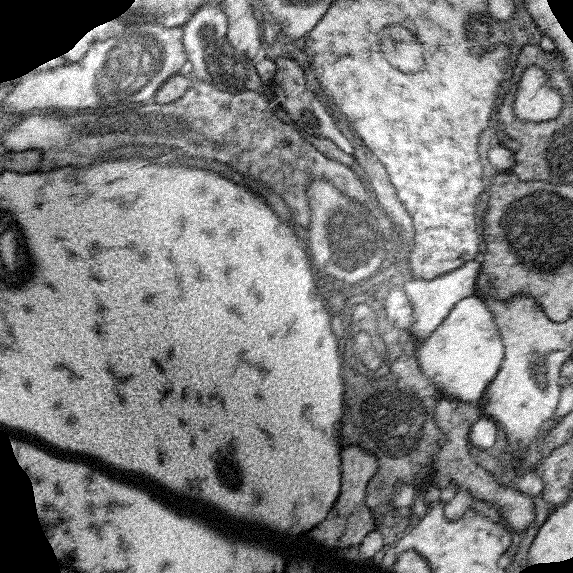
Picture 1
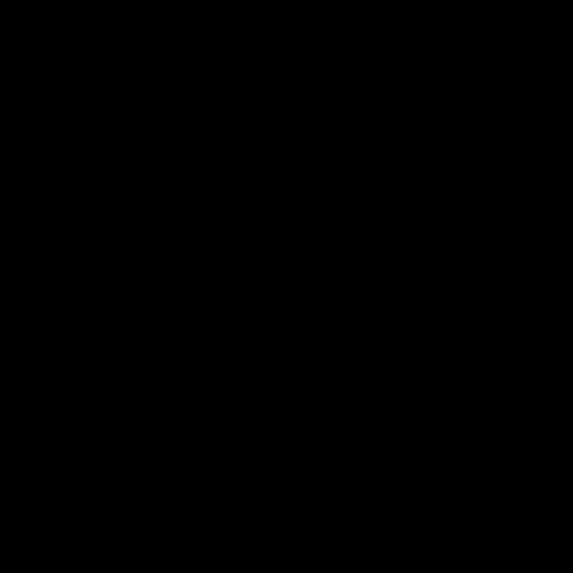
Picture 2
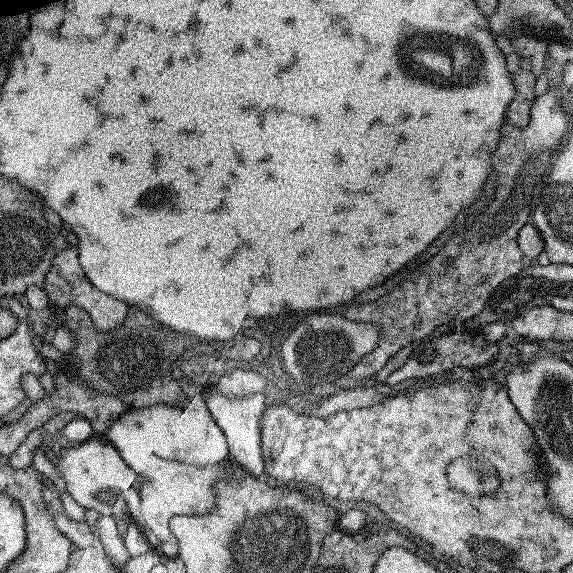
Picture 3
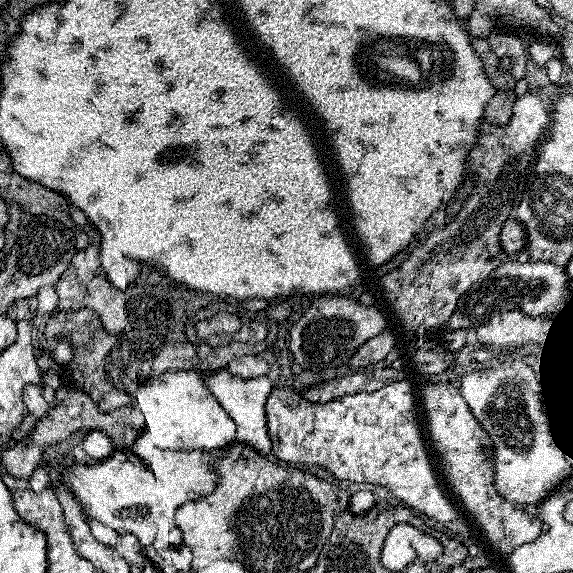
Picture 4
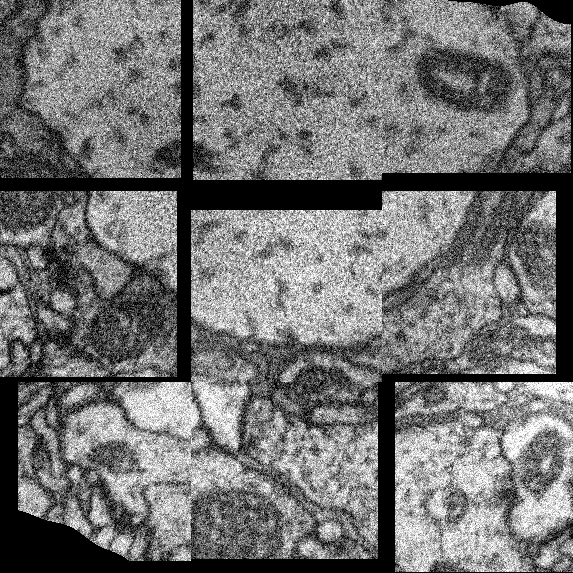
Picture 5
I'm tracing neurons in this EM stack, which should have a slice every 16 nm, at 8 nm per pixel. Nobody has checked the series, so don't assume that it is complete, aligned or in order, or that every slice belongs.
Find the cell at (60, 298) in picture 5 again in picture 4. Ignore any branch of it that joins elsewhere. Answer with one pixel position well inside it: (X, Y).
(64, 354)

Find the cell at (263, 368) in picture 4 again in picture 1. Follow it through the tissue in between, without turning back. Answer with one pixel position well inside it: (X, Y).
(397, 308)

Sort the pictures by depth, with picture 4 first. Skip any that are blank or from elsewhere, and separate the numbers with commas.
4, 1, 3, 5

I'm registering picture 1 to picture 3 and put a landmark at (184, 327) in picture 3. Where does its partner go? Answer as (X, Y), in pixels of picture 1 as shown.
(337, 383)

